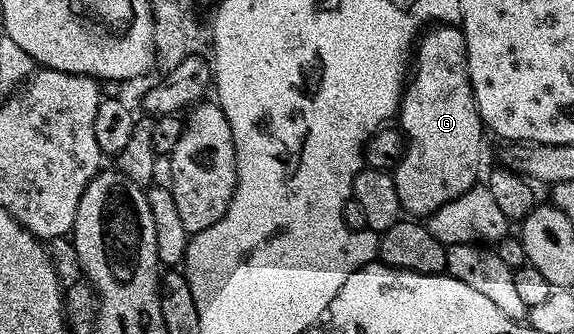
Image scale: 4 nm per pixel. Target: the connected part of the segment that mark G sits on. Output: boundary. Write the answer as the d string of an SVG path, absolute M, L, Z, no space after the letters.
M433 25L416 40L411 74L401 92L399 119L400 115L399 130L403 136L403 150L391 171L395 192L398 194L400 210L406 216L428 217L447 205L447 201L453 201L479 183L477 166L481 163L483 124L477 116L469 72L465 70L465 35L460 26Z

